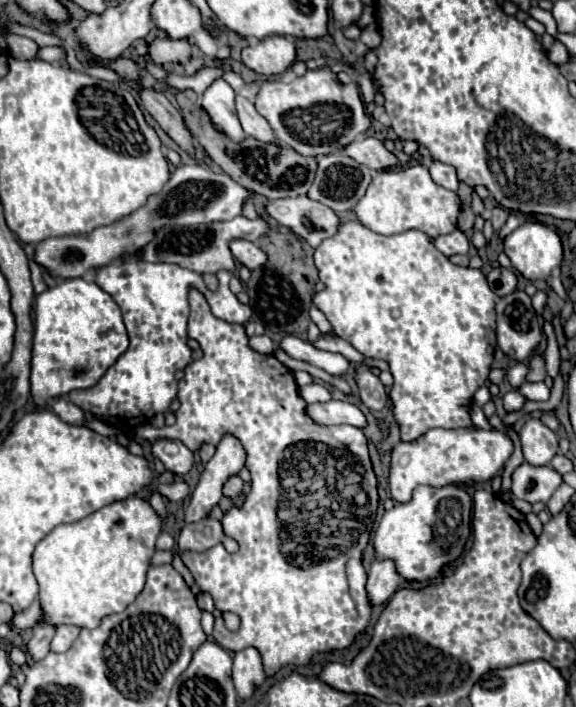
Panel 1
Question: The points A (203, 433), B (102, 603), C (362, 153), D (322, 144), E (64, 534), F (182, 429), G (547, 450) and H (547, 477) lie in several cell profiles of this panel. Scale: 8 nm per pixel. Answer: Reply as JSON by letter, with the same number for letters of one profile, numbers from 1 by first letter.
{"A":1,"B":2,"C":3,"D":4,"E":2,"F":1,"G":5,"H":6}

